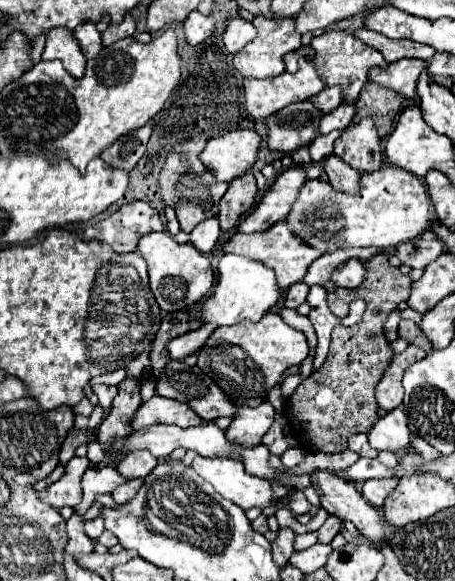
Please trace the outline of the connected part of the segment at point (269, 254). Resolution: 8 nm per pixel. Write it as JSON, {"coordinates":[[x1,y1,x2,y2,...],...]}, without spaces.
{"coordinates":[[281,219,277,225,273,225,271,229,267,229,265,233,253,233,253,235,245,235,245,233,235,233,225,245,223,245,225,253,239,253,239,255,247,255,251,259,263,261,265,265,269,265,279,281,281,289,287,289,289,285,301,281,307,273,307,267,321,257,321,251,309,247,307,241,301,241,301,237,297,237,291,229,289,223,285,219]]}

